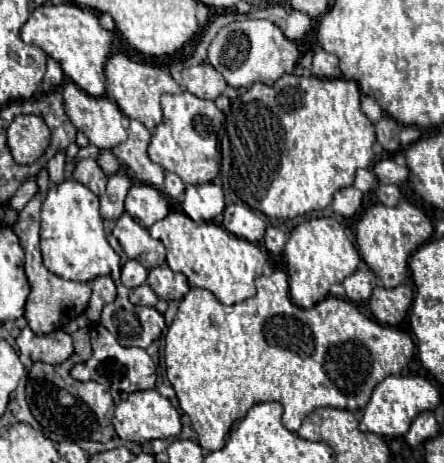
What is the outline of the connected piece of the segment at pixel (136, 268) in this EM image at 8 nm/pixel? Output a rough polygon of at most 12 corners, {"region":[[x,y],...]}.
{"region":[[127,260],[121,282],[127,288],[141,286],[147,280],[147,268]]}

